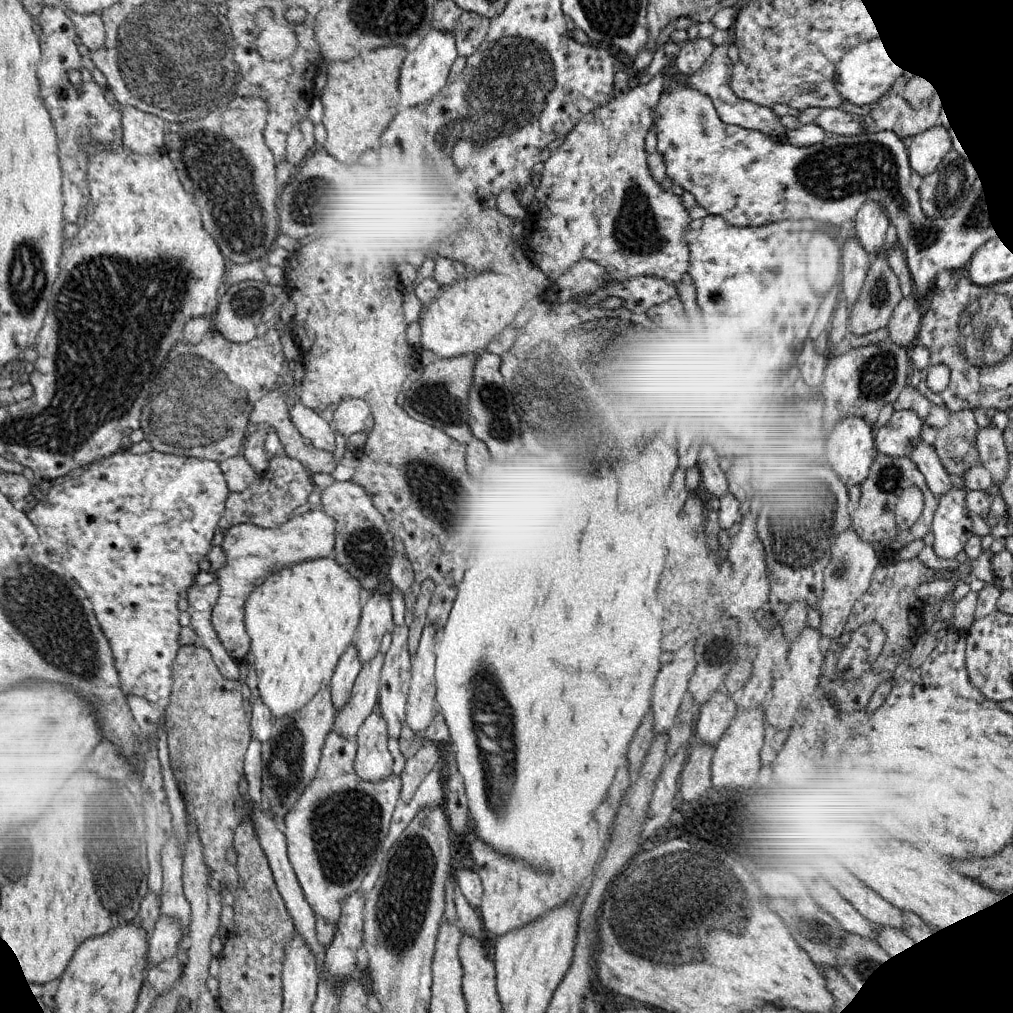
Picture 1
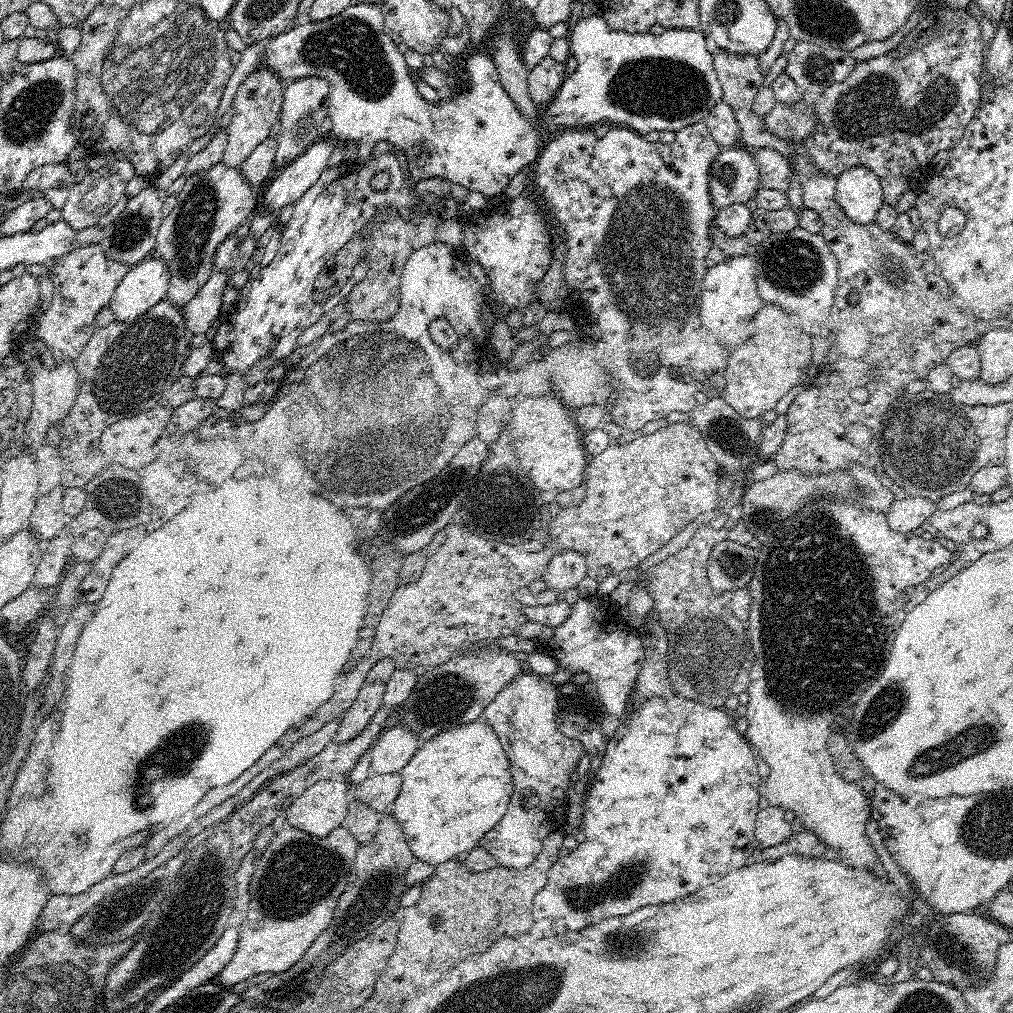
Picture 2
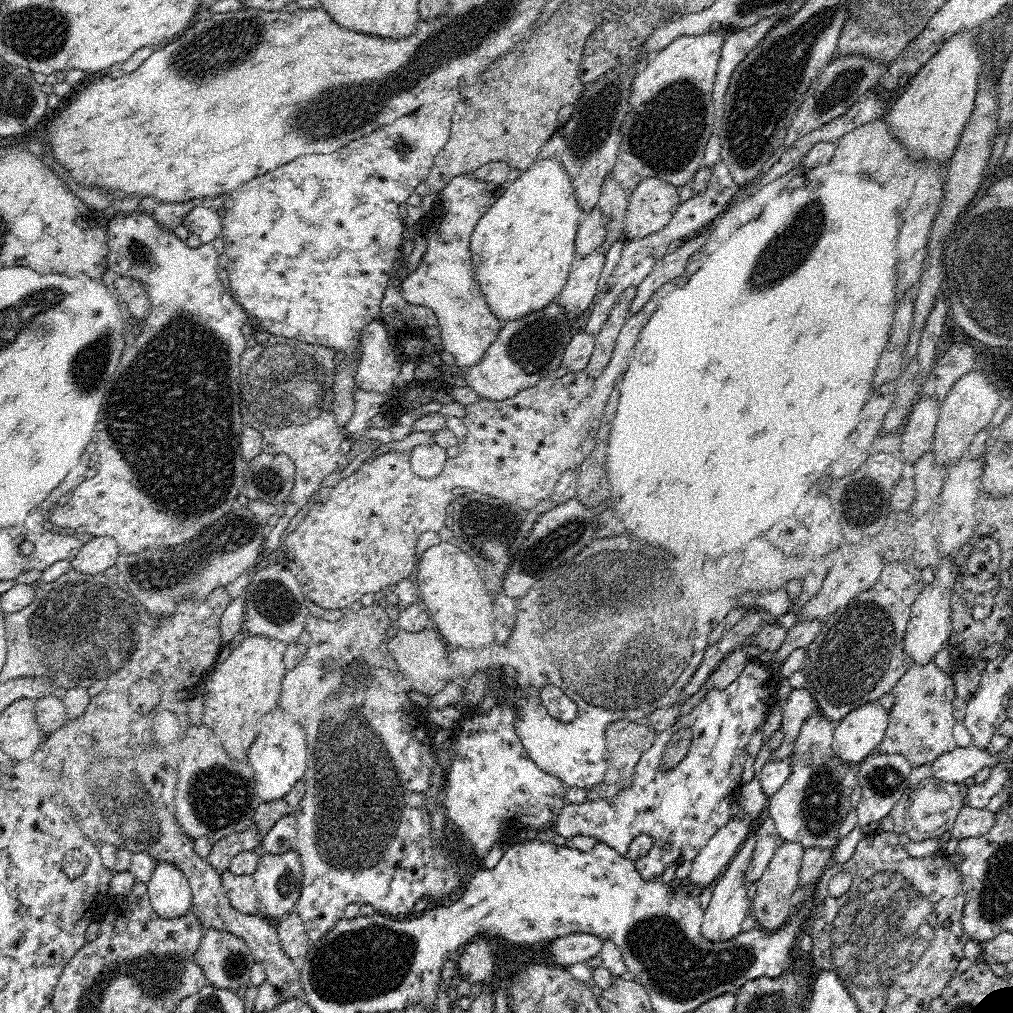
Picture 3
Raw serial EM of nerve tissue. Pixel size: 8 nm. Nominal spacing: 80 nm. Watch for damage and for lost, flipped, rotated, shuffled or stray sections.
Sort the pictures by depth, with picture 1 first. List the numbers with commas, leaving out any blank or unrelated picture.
1, 3, 2

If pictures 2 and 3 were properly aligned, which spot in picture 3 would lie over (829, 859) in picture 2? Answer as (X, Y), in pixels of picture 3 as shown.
(147, 194)

